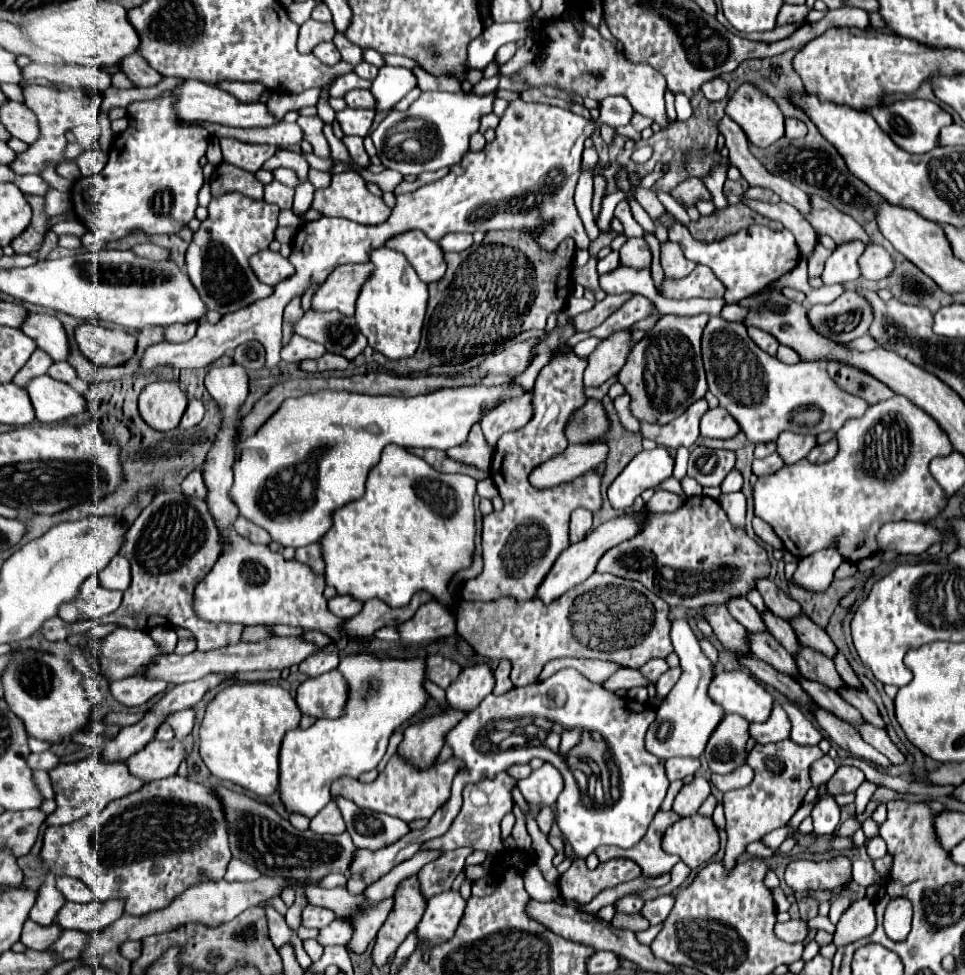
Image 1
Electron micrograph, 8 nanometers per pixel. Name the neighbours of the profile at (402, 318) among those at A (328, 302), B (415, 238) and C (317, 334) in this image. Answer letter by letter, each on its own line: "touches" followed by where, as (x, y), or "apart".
A: touches (363, 285)
B: touches (409, 263)
C: touches (359, 330)

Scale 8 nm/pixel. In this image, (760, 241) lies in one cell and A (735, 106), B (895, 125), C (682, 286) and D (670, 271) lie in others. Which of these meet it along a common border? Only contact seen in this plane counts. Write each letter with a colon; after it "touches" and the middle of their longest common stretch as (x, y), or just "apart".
A: apart
B: apart
C: touches (715, 275)
D: touches (683, 252)

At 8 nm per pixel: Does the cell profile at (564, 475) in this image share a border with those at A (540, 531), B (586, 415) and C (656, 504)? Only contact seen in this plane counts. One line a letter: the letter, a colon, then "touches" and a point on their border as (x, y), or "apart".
A: touches (560, 483)
B: touches (586, 442)
C: apart

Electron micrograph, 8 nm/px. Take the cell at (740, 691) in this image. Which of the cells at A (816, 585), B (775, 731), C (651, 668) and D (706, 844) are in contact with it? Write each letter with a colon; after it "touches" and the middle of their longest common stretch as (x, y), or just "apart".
A: apart
B: touches (767, 718)
C: apart
D: apart

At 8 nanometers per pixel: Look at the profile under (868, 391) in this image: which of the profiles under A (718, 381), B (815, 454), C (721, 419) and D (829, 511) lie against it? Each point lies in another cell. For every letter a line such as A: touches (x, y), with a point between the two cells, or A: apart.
A: touches (843, 388)
B: apart
C: apart
D: touches (882, 401)

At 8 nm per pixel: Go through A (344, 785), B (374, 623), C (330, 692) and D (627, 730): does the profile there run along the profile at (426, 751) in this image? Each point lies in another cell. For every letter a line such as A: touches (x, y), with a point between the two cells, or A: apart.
A: touches (413, 762)
B: apart
C: apart
D: touches (454, 727)

